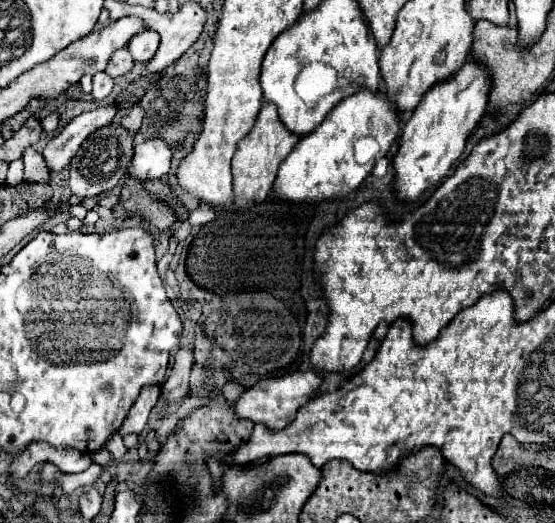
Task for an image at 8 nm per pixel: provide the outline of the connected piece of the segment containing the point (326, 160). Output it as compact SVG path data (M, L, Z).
M358 91L342 99L342 103L338 103L338 107L334 107L330 115L326 115L326 119L322 121L322 127L318 127L314 135L306 135L306 139L300 139L294 151L280 165L278 177L274 181L276 195L280 199L296 201L296 203L324 201L330 197L348 195L372 173L372 167L374 167L374 161L360 165L354 159L356 139L372 135L380 143L378 157L384 157L390 145L394 143L394 139L398 137L398 131L400 131L398 111L394 101L386 95L386 91L376 91L376 93Z

